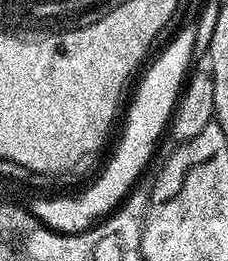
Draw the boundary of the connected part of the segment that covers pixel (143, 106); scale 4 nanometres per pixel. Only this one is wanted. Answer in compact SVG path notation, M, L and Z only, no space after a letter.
M186 24L169 41L169 45L160 51L161 55L153 62L153 67L145 74L145 79L141 82L141 87L137 90L137 95L133 98L133 103L129 106L129 119L125 122L125 131L121 134L121 143L117 146L117 151L113 154L113 159L104 163L104 170L98 179L93 180L94 188L84 197L75 198L73 201L63 201L54 204L45 204L35 212L38 223L42 227L57 230L61 234L82 234L98 220L104 219L113 213L121 205L123 199L134 189L137 177L145 170L145 165L149 162L149 157L153 154L153 149L157 146L157 141L161 138L161 133L166 133L173 117L173 108L177 104L177 99L183 89L187 73L185 69L189 66L189 57L193 54L193 45L197 42L197 30L193 24Z

